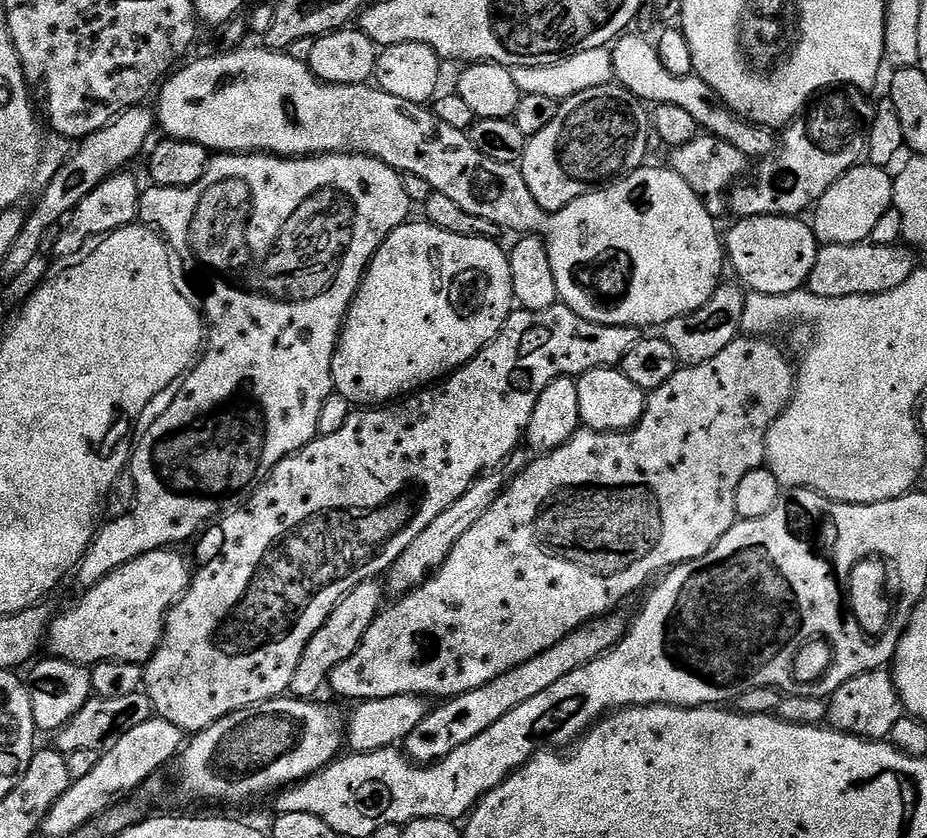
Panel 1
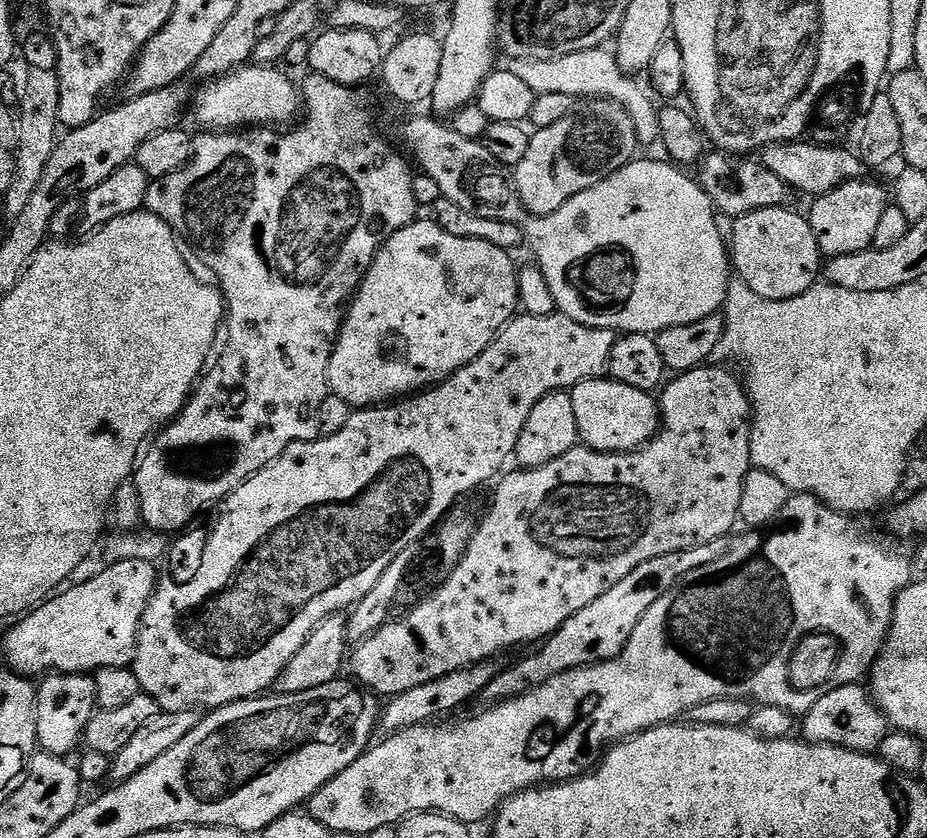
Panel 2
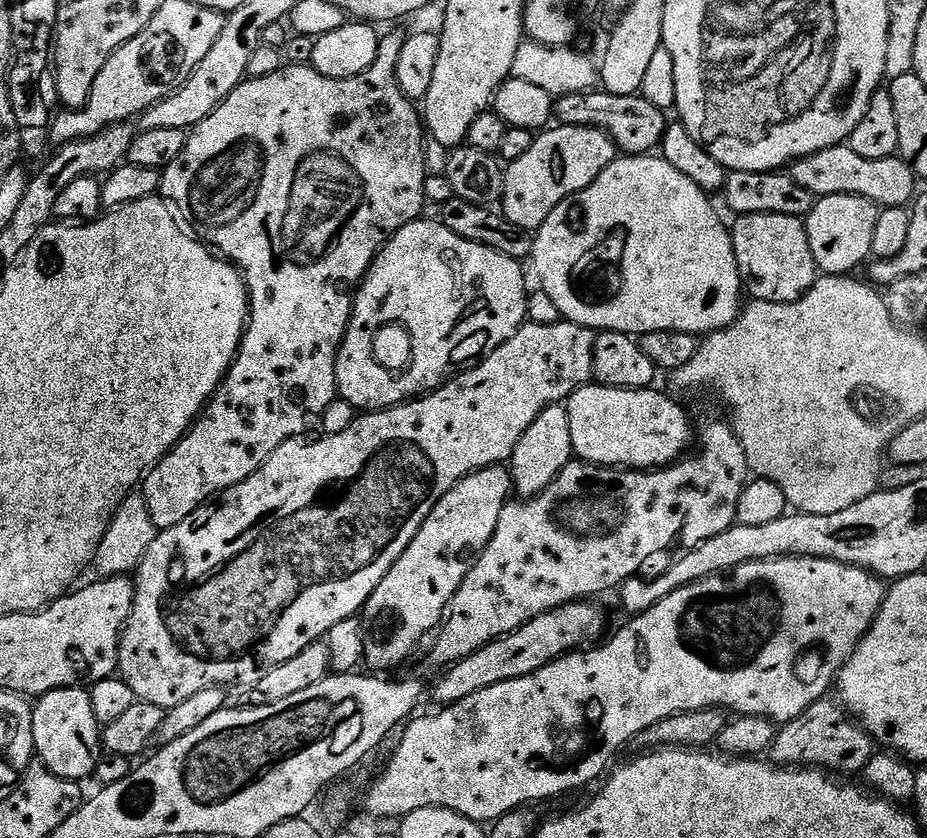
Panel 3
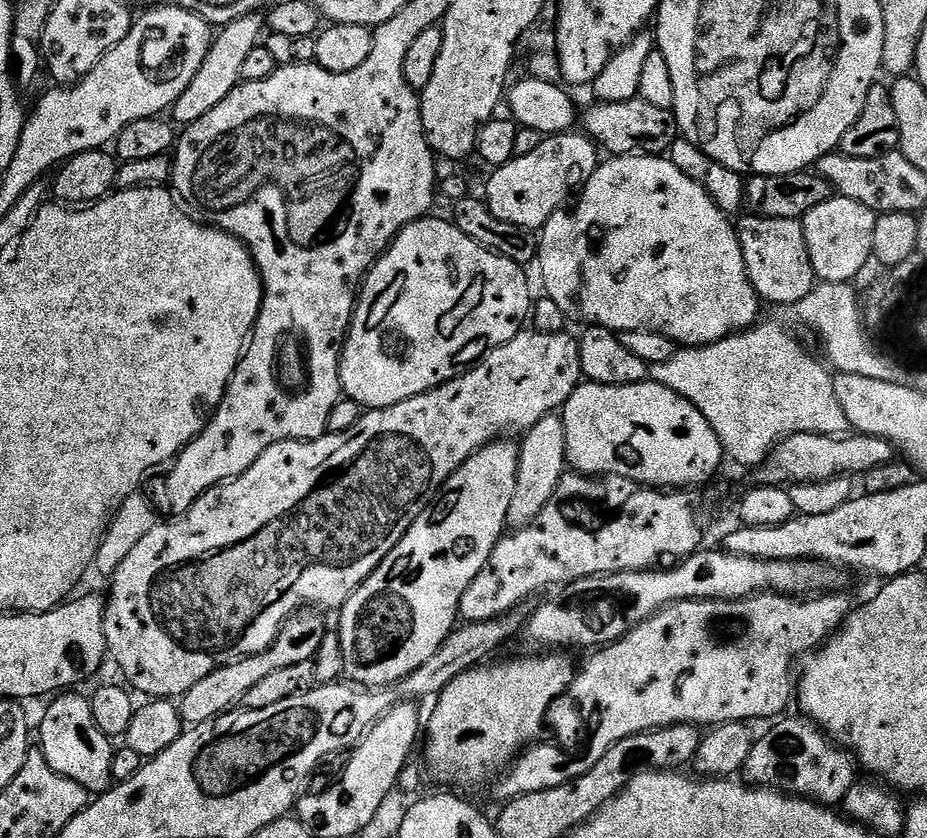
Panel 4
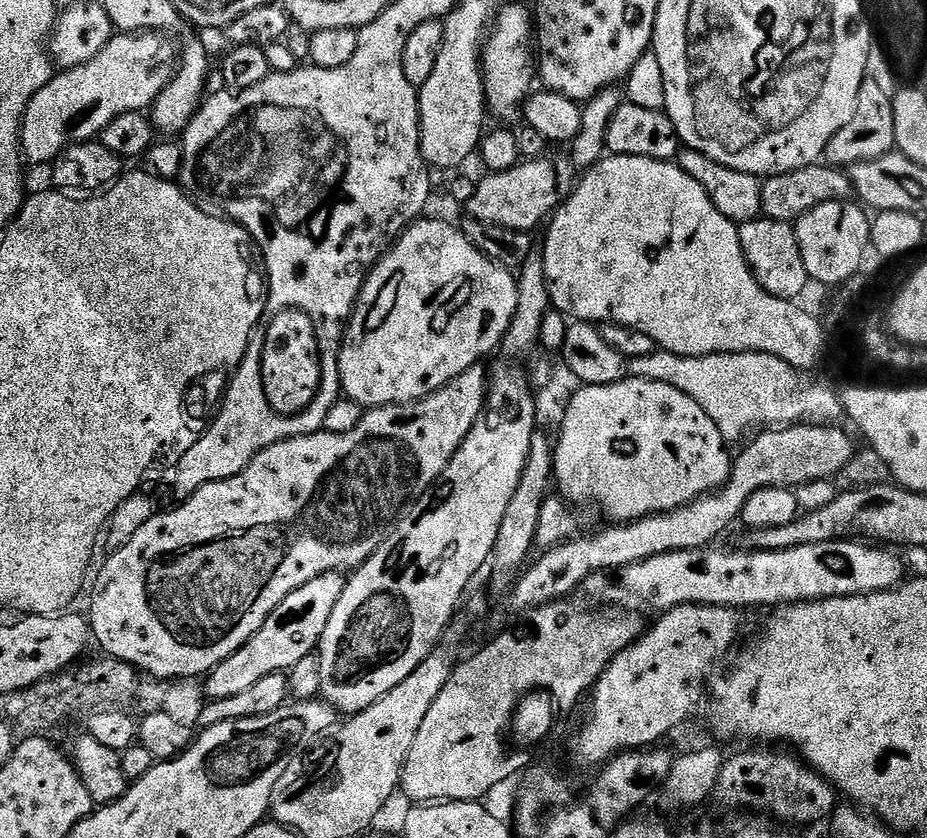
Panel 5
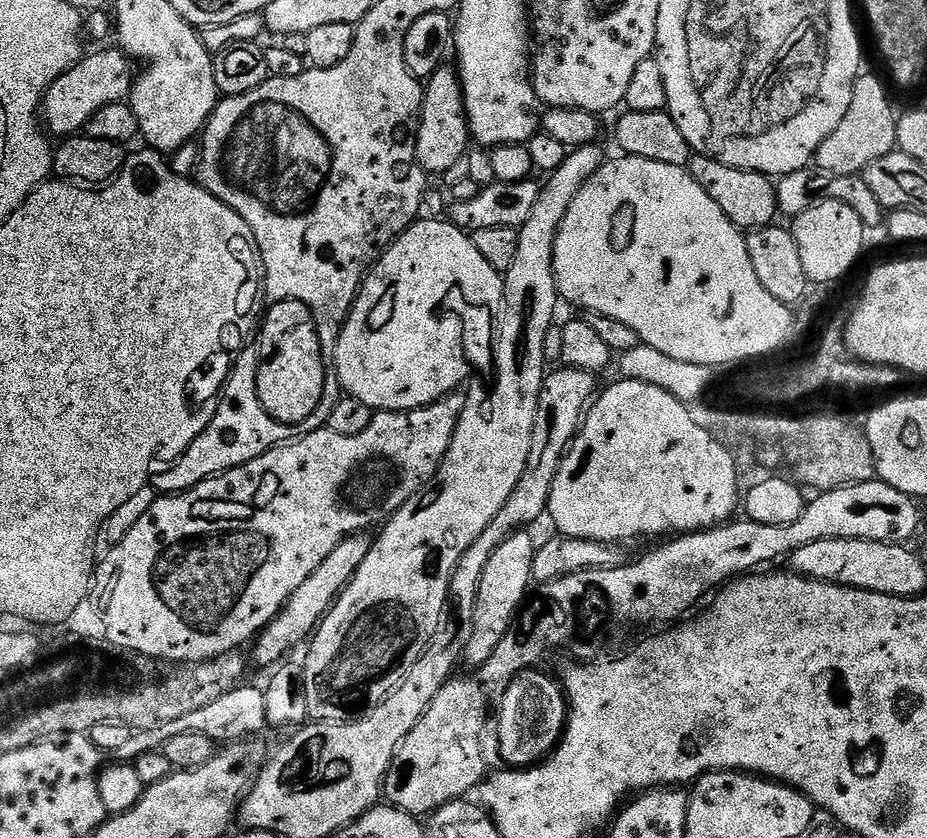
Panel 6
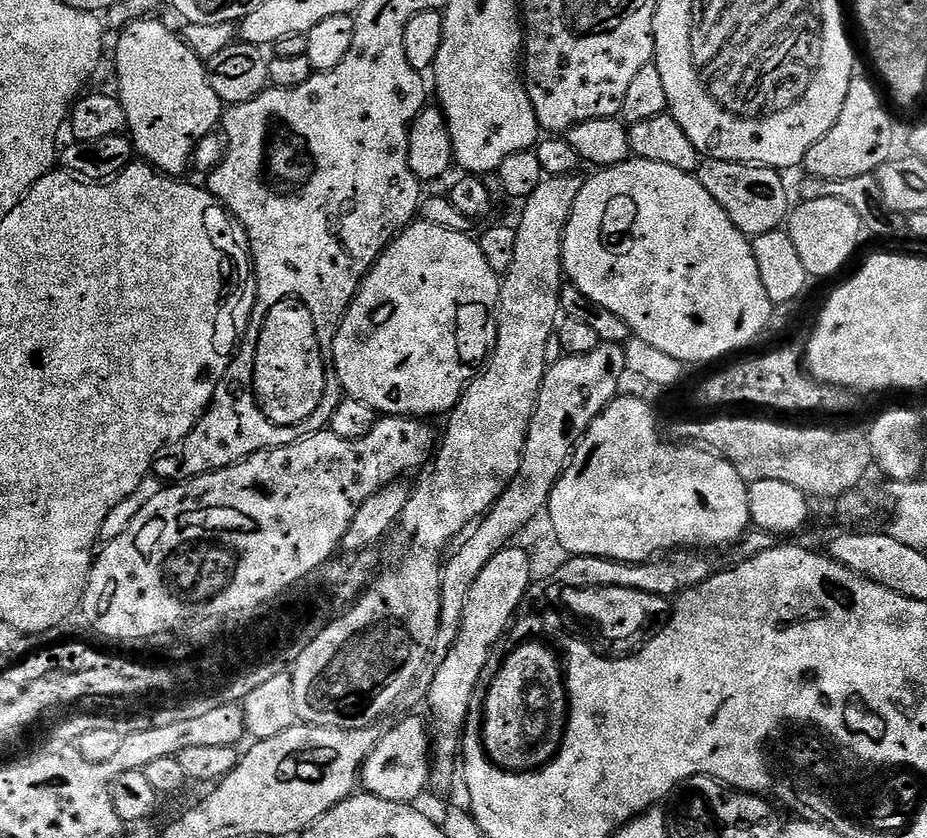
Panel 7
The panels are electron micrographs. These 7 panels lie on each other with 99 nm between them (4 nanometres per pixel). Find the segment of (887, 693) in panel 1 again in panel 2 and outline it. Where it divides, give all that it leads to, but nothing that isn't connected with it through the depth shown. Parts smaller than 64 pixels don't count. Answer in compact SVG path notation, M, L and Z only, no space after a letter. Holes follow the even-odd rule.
M860 682L825 692L809 712L803 713L802 728L803 724L802 736L809 744L839 744L842 748L869 754L879 753L882 738L890 731L884 711L872 699L871 691Z

